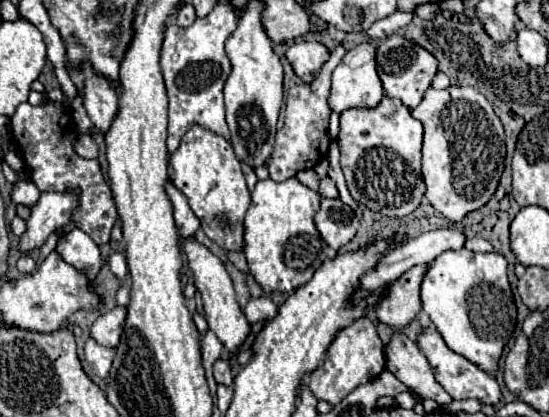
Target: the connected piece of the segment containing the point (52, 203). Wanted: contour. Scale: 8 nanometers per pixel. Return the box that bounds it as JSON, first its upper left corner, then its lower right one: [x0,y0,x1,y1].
[18,193,78,253]

